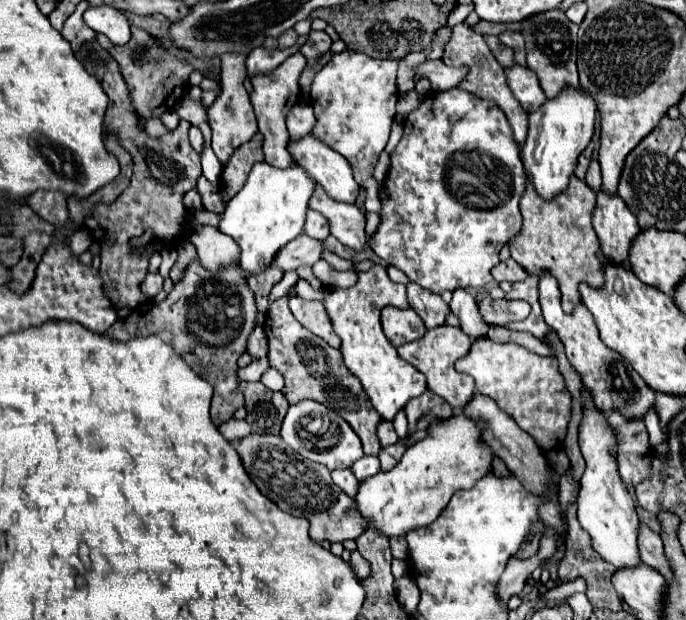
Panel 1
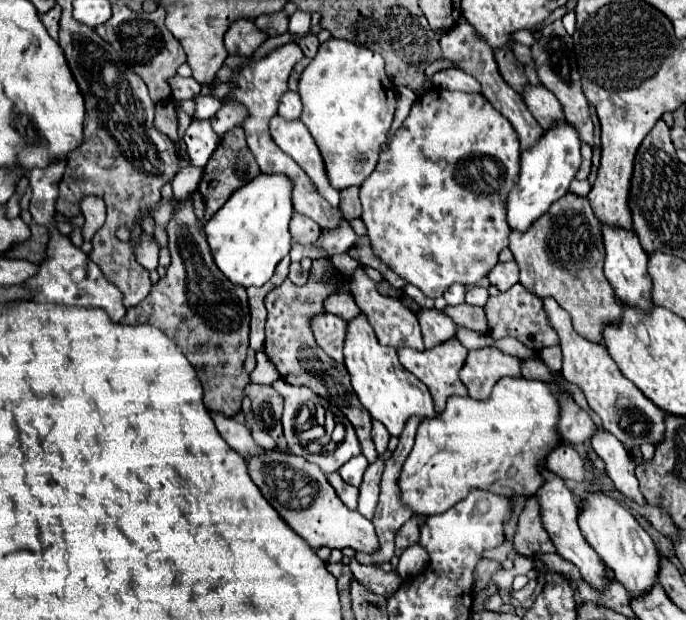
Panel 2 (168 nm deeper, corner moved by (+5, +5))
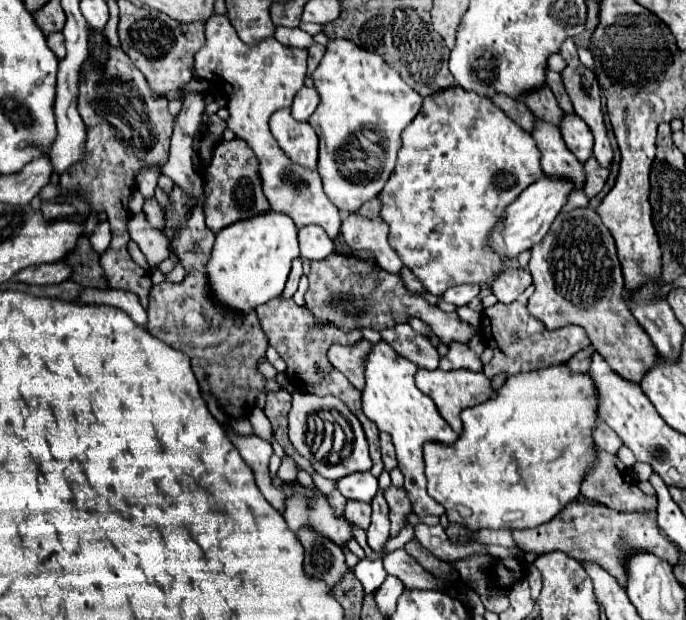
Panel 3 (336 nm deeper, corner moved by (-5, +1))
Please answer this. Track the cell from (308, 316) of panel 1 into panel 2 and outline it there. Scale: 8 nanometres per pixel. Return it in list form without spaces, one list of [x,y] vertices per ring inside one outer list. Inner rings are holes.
[[[320,313],[318,317],[312,319],[312,331],[316,337],[316,343],[336,361],[344,361],[342,357],[342,347],[344,347],[344,335],[346,335],[346,321],[330,315],[330,313]]]

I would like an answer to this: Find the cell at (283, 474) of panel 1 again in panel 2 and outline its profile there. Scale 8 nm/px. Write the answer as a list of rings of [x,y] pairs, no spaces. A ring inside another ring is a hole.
[[[268,451],[260,457],[248,459],[248,471],[256,487],[268,499],[268,503],[278,511],[278,515],[288,523],[288,527],[298,533],[312,549],[326,545],[330,549],[352,547],[356,551],[372,553],[376,551],[376,547],[380,547],[372,523],[364,519],[358,511],[350,511],[348,507],[344,507],[320,467],[296,455]]]

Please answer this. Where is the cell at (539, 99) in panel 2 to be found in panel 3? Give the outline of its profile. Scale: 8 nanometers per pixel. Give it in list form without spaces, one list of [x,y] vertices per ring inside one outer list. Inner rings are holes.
[[[564,113],[558,127],[566,147],[578,157],[578,161],[586,161],[592,155],[592,145],[594,145],[592,133],[586,127],[586,123],[576,113]]]

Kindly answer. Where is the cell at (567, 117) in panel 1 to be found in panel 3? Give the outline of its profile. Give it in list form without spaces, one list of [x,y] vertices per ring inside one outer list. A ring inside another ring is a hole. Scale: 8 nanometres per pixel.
[[[544,175],[544,179],[538,179],[536,183],[532,183],[526,191],[522,191],[518,195],[518,199],[510,207],[506,207],[500,225],[494,227],[494,231],[492,231],[494,249],[500,255],[504,255],[506,259],[516,259],[518,253],[528,251],[532,245],[540,243],[544,239],[544,235],[548,233],[556,215],[566,205],[568,195],[572,191],[574,191],[574,183],[570,183],[570,179],[564,179],[564,177]]]

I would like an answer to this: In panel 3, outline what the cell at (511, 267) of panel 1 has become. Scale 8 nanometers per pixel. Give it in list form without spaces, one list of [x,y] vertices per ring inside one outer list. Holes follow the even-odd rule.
[[[504,269],[492,283],[492,293],[500,303],[512,303],[518,295],[532,285],[532,275],[526,269]]]

